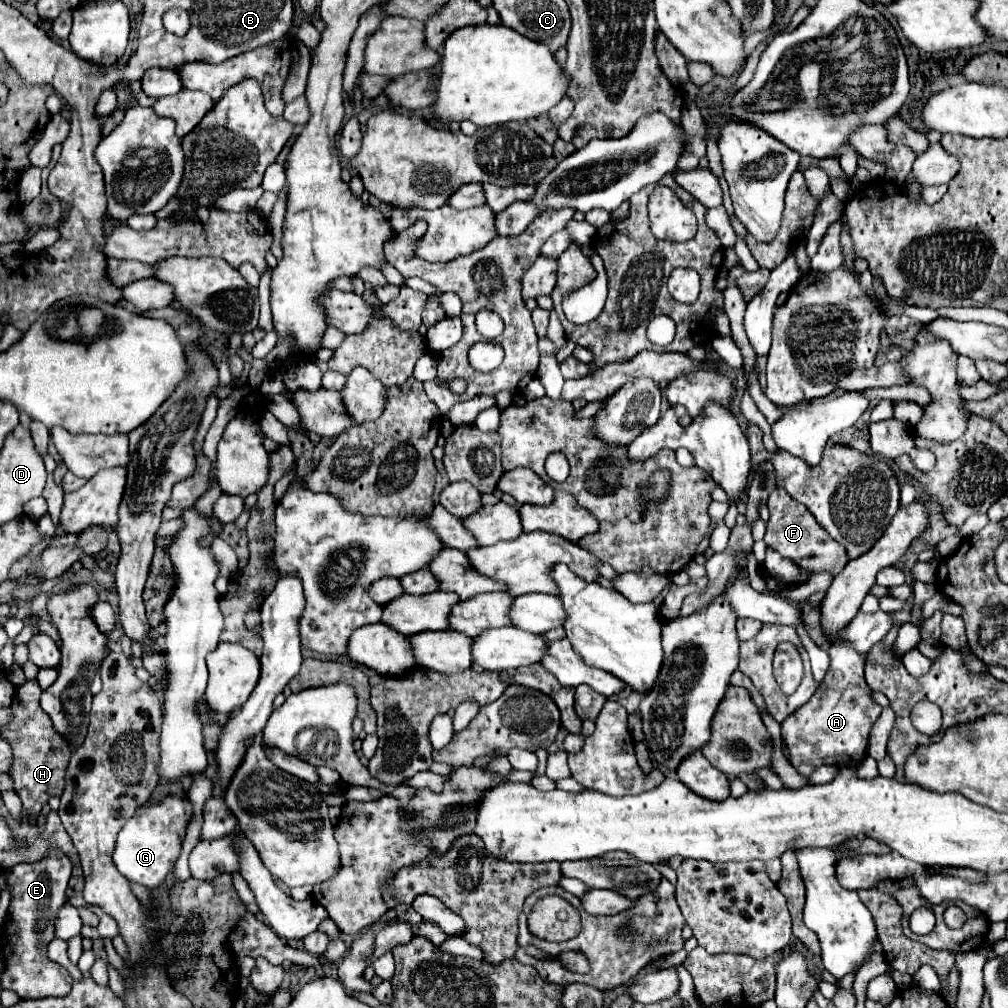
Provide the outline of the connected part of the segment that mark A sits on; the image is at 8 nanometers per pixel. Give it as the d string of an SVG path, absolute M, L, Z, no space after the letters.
M833 642L829 646L831 666L817 688L819 692L781 724L781 736L789 750L789 762L801 776L809 776L821 764L857 766L867 752L869 732L881 714L881 706L873 700L865 682L865 658L855 652L853 644Z

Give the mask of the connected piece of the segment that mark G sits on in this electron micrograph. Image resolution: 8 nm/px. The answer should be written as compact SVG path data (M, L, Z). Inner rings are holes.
M167 796L161 804L141 808L117 836L117 846L113 850L113 864L117 866L117 870L125 878L143 884L145 888L157 888L159 884L163 884L181 852L181 836L191 820L191 814L191 804L177 796Z

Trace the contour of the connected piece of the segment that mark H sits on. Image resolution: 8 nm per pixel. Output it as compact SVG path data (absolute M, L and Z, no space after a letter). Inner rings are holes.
M27 680L21 686L15 688L13 702L11 702L11 720L1 728L1 736L11 744L13 748L13 768L11 768L11 778L15 784L15 792L23 802L23 810L31 820L39 816L41 808L49 802L53 796L63 794L63 784L65 784L65 768L71 758L71 748L67 742L53 730L51 718L43 712L39 706L39 696L41 688L37 680Z

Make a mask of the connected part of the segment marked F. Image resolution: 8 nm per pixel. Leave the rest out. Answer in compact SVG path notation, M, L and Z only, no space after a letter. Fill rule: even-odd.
M783 488L773 490L767 506L769 506L769 512L771 512L771 518L767 522L767 532L765 532L765 538L763 538L767 546L775 548L781 556L791 558L795 564L799 564L799 566L803 566L811 572L827 570L833 576L837 576L845 568L845 564L849 562L845 548L841 544L837 544L825 532L825 528L819 526L815 516L811 516L811 512L803 504L795 502Z

